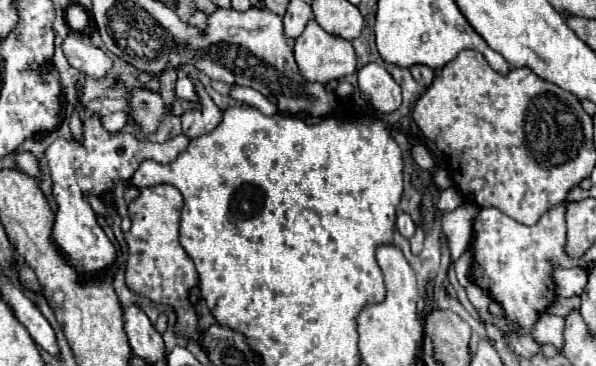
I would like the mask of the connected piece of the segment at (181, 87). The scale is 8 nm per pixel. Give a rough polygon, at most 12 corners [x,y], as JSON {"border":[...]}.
{"border":[[186,75],[176,81],[176,97],[200,101],[192,79]]}

